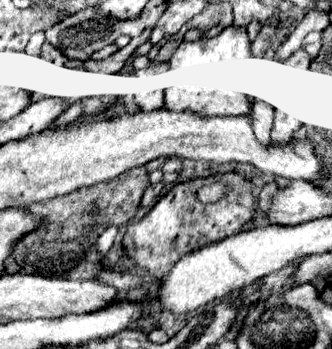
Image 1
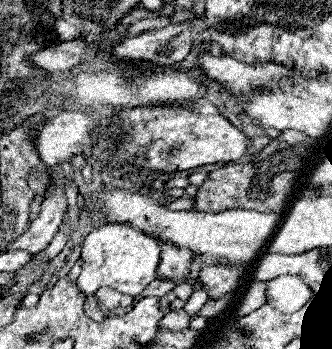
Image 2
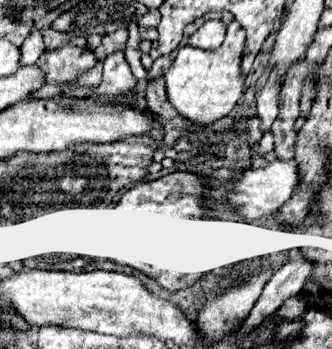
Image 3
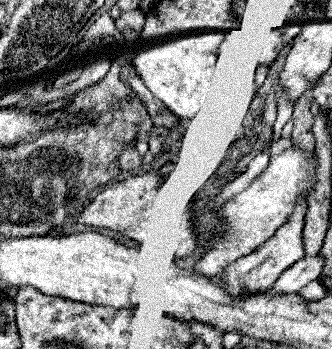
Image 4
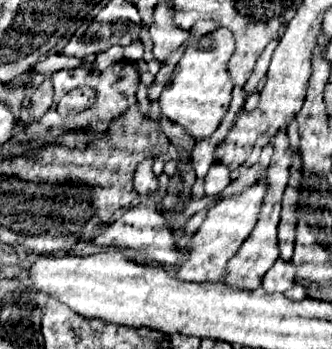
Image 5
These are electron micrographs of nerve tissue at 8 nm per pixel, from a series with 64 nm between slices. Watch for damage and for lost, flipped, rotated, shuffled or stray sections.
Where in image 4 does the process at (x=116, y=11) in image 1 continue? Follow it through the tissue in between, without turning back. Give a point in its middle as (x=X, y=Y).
(x=133, y=19)

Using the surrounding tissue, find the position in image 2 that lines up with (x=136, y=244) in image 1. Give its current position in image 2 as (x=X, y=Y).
(x=228, y=143)

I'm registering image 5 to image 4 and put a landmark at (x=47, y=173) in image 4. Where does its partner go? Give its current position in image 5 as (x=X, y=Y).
(x=74, y=194)

